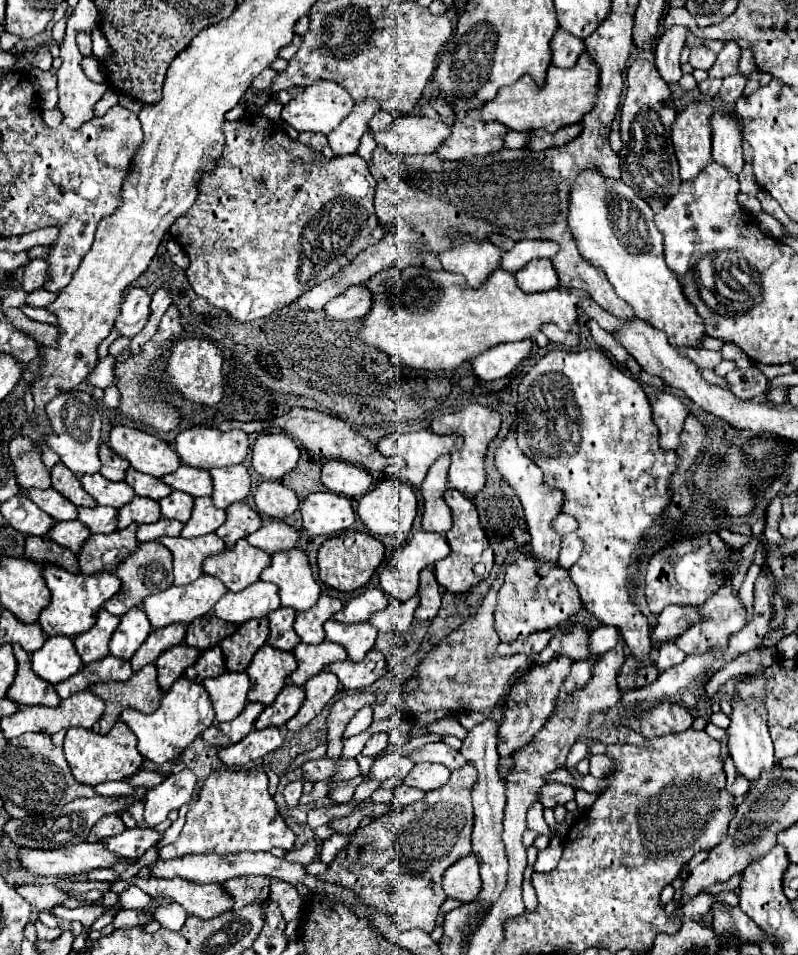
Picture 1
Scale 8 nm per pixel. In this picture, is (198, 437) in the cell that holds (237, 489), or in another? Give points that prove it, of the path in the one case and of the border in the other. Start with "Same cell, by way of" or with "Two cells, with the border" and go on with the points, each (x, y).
Two cells, with the border (209, 471), (213, 470), (214, 468), (243, 464)

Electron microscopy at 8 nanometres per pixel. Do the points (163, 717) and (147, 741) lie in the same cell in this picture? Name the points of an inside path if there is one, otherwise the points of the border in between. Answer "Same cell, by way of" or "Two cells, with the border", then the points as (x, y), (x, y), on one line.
Same cell, by way of (149, 725)

